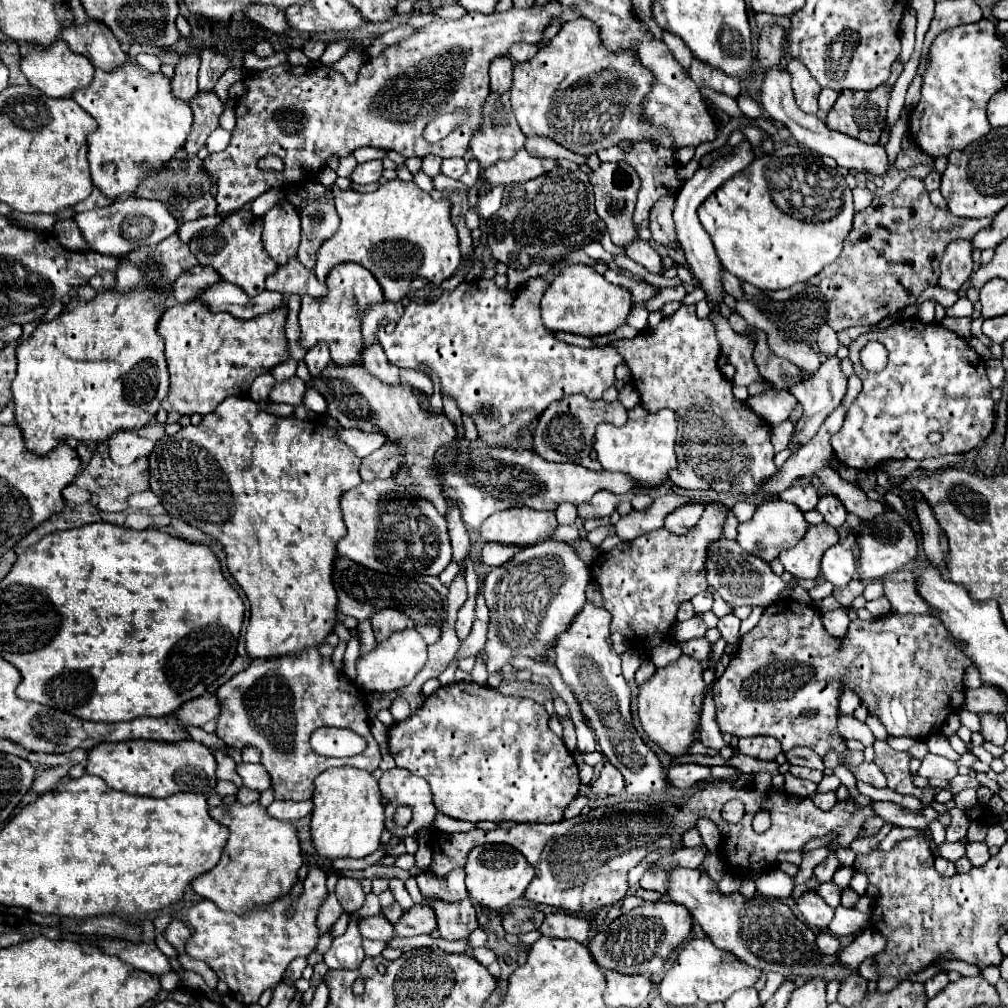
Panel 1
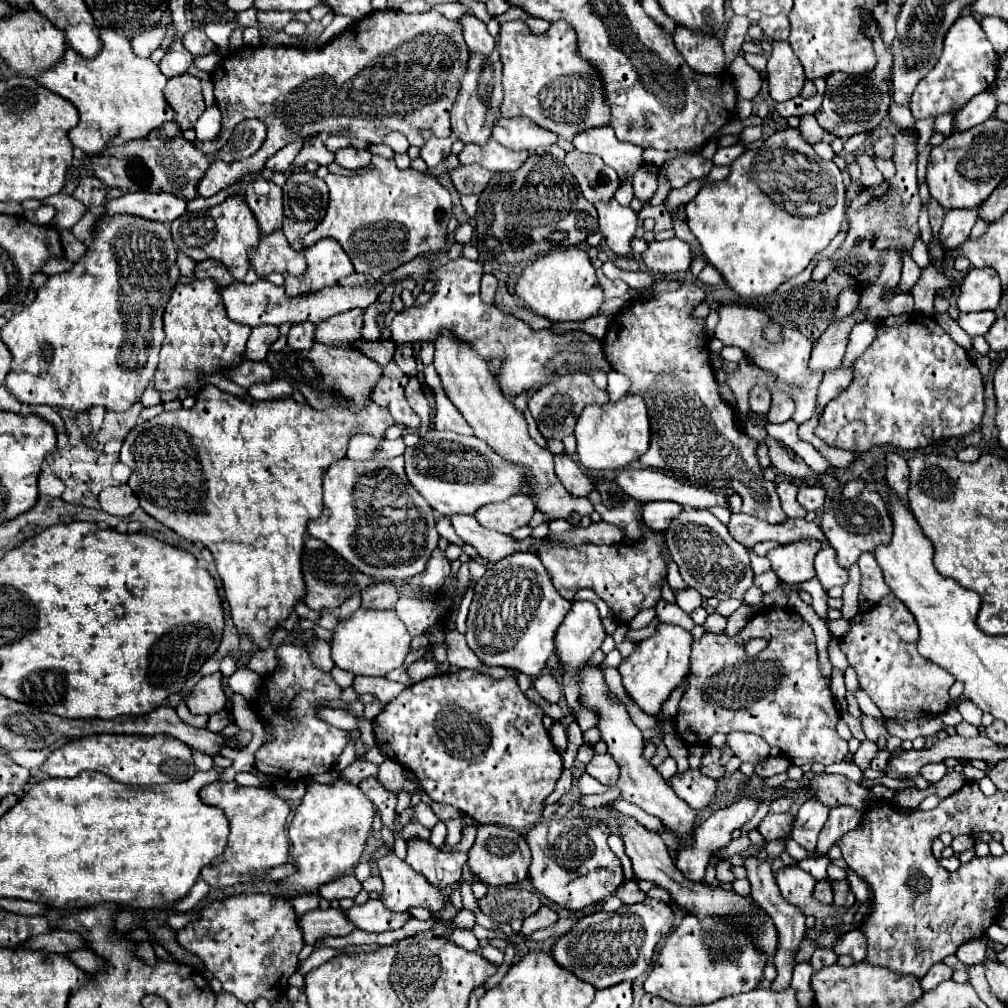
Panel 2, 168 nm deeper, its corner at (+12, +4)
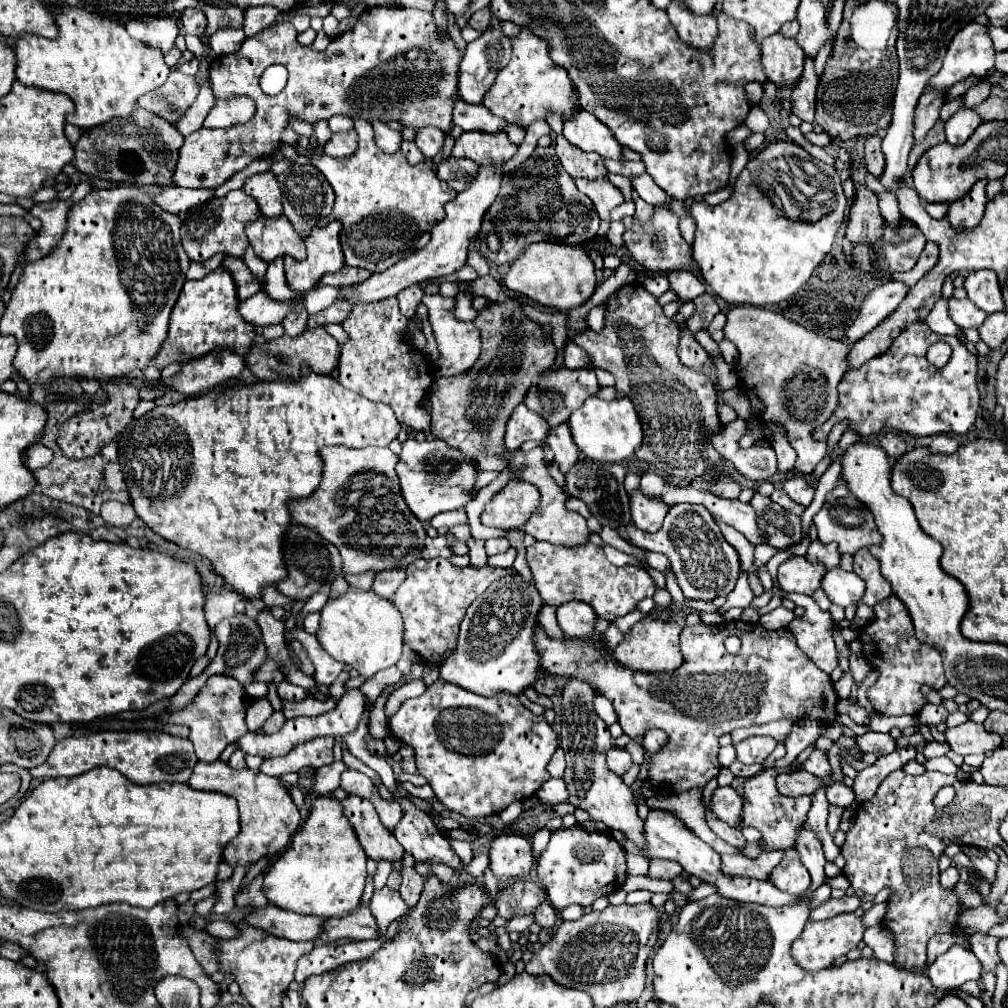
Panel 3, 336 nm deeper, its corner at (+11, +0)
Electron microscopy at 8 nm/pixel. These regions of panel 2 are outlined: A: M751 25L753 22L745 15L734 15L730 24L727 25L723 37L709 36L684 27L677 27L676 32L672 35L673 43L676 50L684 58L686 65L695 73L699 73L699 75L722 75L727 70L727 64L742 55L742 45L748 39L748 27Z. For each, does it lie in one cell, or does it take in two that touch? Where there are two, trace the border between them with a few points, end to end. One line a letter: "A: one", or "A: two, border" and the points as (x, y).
A: two, border (722, 37), (722, 50), (726, 64)

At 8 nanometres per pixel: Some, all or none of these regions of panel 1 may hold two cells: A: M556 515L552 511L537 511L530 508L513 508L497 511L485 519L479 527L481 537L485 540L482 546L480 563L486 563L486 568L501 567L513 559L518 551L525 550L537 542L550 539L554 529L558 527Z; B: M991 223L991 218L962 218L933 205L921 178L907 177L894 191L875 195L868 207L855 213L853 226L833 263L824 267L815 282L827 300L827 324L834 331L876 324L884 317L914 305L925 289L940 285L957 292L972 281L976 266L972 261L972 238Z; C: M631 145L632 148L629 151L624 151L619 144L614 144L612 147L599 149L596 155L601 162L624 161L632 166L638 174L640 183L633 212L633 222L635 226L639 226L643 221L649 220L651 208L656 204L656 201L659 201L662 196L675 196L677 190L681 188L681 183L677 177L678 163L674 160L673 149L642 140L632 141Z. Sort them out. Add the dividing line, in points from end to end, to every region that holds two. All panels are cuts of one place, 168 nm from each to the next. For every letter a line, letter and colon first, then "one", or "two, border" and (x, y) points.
A: two, border (485, 540), (508, 543), (531, 544)
B: two, border (970, 239), (956, 238), (944, 249), (939, 265), (940, 274), (937, 284)
C: one

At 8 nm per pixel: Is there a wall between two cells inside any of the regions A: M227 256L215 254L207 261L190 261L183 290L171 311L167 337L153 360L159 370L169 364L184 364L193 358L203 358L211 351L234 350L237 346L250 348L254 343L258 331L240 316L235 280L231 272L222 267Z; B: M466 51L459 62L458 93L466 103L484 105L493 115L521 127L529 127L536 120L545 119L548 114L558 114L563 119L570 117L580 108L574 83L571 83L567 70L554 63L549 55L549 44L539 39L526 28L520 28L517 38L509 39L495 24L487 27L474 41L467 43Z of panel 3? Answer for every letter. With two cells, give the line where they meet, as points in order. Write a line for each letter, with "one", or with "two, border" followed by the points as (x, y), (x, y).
A: two, border (221, 266), (217, 266), (201, 278), (186, 280)
B: two, border (512, 39), (510, 59), (496, 74), (482, 98), (482, 103)

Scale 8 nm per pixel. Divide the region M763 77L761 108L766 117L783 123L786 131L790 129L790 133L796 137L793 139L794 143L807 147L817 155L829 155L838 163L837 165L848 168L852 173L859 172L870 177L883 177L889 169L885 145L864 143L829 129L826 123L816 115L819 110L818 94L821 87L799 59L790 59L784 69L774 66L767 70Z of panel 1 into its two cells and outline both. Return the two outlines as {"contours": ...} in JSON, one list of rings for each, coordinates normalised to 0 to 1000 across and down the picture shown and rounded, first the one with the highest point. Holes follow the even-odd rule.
{"contours":[[[[784,59],[780,64],[781,73],[785,76],[785,89],[788,91],[789,102],[795,110],[802,113],[812,112],[812,93],[813,84],[804,70],[793,59]]],[[[768,65],[759,71],[758,80],[755,88],[755,107],[758,109],[760,116],[764,116],[778,123],[780,130],[790,136],[788,142],[794,143],[811,154],[822,154],[830,164],[839,166],[843,171],[857,172],[863,176],[876,176],[882,168],[881,155],[879,154],[878,144],[862,143],[841,134],[836,134],[832,130],[822,128],[819,122],[810,113],[802,113],[795,110],[789,102],[788,91],[785,89],[785,76],[781,73],[781,68]]]]}

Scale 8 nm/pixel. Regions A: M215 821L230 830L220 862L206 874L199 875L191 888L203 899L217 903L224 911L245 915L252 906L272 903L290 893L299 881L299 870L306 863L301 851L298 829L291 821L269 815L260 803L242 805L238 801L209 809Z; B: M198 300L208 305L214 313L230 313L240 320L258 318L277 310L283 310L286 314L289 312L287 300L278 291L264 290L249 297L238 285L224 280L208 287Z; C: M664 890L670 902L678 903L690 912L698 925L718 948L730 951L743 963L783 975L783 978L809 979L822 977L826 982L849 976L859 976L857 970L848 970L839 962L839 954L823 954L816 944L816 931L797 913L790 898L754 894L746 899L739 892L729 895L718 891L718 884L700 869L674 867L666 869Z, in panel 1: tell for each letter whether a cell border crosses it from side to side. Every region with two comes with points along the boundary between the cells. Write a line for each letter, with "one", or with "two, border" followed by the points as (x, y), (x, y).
A: one
B: one
C: one

